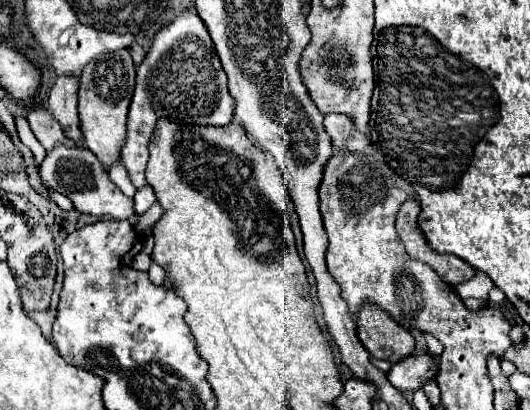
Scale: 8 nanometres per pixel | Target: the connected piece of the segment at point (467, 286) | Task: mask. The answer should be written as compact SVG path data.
M477 271L471 281L465 281L465 283L461 283L461 285L457 285L455 291L459 293L461 299L473 297L473 299L481 299L481 301L489 303L489 291L491 291L493 287L495 287L495 283L493 283L485 273Z

